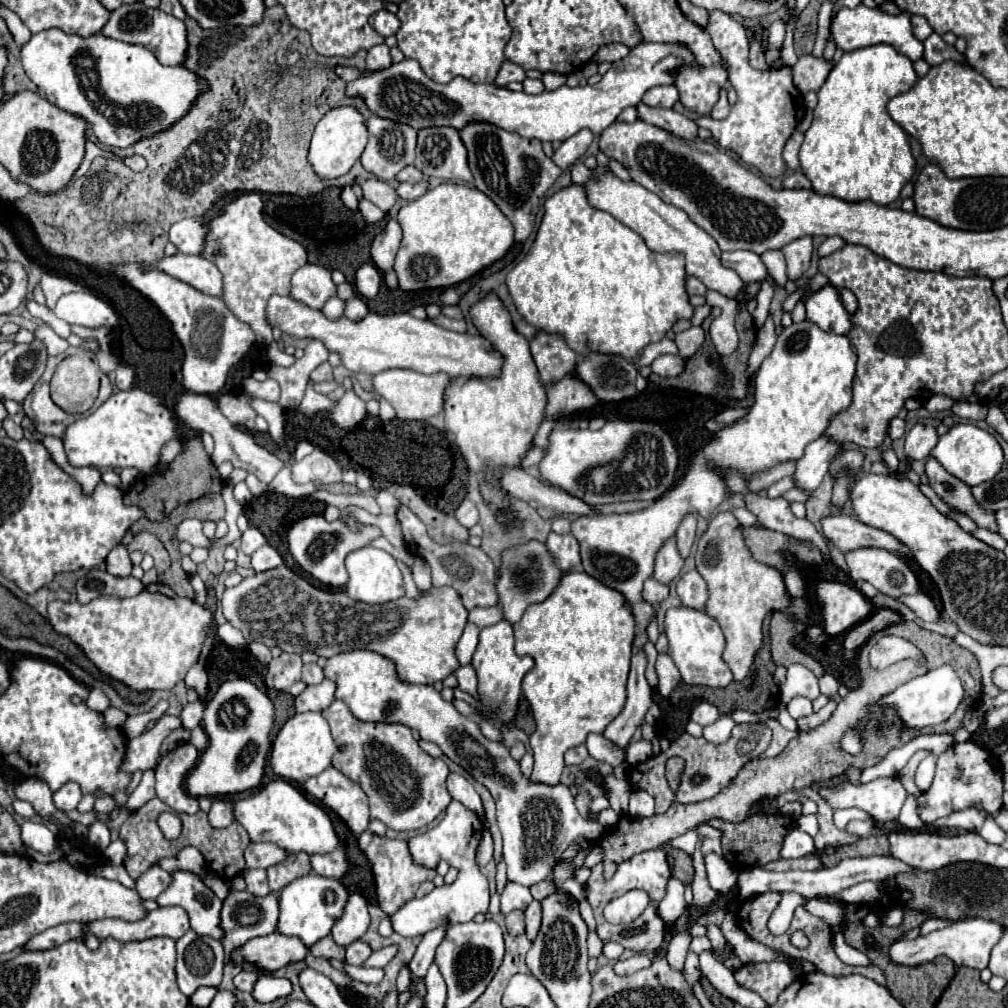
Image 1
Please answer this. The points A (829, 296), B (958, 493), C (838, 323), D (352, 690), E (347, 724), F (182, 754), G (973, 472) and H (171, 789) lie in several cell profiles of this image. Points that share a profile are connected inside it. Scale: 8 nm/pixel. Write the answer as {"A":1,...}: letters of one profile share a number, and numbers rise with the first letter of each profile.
{"A":1,"B":2,"C":1,"D":3,"E":4,"F":5,"G":6,"H":5}

